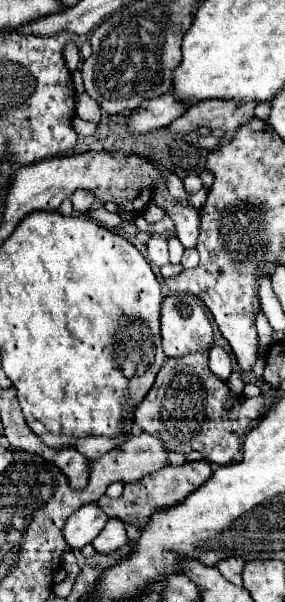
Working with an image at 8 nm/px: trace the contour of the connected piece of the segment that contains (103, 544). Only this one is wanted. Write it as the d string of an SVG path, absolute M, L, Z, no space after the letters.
M109 518L105 528L101 530L101 534L91 542L95 546L97 552L113 552L121 546L125 546L129 542L127 530L125 530L125 522L121 518Z

